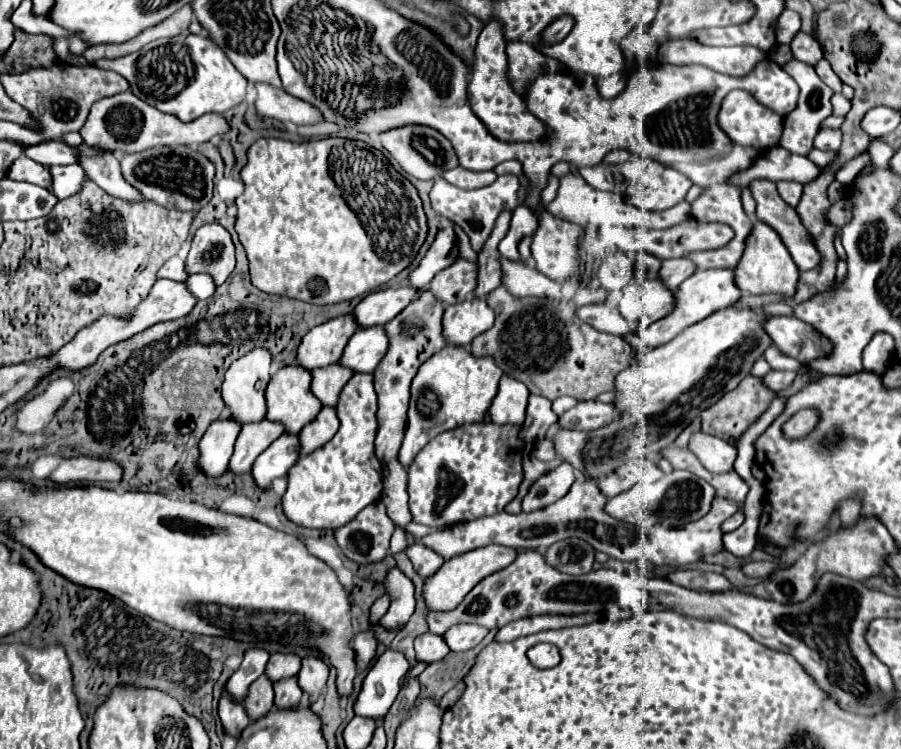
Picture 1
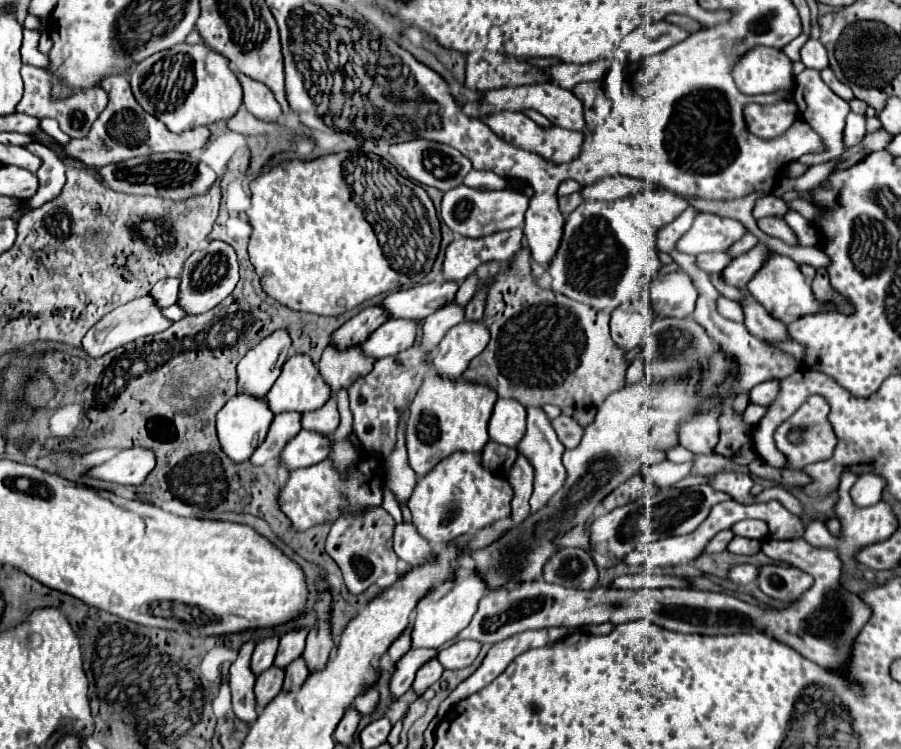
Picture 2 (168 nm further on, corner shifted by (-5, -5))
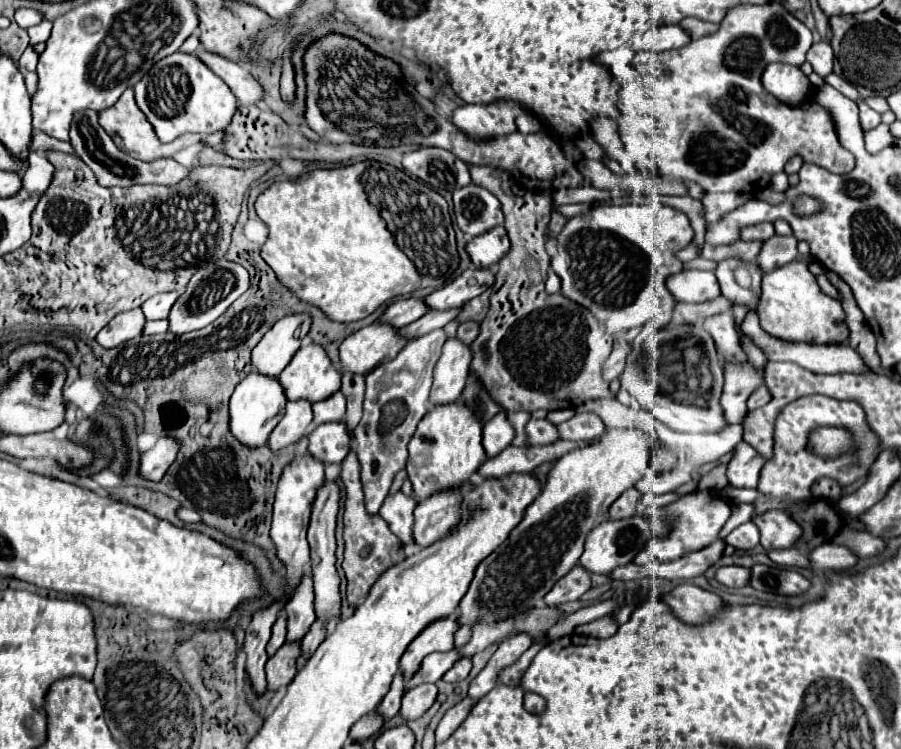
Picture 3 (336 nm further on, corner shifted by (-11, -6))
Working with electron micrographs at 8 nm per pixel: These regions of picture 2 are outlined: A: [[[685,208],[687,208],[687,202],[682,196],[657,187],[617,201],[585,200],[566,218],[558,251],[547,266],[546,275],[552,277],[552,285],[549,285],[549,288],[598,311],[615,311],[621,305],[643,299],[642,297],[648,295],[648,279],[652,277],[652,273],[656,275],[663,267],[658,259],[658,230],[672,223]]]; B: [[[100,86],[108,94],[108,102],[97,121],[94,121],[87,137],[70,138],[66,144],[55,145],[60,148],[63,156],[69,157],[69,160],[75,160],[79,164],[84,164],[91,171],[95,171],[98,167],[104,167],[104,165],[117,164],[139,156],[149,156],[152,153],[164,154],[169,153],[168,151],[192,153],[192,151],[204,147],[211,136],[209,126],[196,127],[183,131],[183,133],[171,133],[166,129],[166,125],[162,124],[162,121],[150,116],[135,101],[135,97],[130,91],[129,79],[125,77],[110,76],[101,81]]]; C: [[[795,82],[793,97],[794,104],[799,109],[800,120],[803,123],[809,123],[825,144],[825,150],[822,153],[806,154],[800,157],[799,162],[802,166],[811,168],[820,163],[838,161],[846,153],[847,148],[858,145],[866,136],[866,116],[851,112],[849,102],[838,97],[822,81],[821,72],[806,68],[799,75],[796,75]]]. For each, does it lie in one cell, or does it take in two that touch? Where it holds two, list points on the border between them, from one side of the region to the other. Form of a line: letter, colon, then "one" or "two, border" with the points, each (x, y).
A: one
B: one
C: two, border (850, 111), (845, 117), (842, 135), (844, 144), (847, 147)

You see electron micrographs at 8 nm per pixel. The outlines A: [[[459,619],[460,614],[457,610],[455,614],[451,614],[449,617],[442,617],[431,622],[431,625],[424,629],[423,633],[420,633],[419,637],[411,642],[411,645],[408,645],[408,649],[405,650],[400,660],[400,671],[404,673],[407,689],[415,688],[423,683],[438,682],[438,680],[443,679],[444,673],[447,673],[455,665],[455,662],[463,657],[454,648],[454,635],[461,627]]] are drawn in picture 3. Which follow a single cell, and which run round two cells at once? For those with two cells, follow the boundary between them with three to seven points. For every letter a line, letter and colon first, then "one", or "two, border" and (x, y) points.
A: two, border (454, 649), (429, 653), (420, 662), (418, 669), (406, 680)

